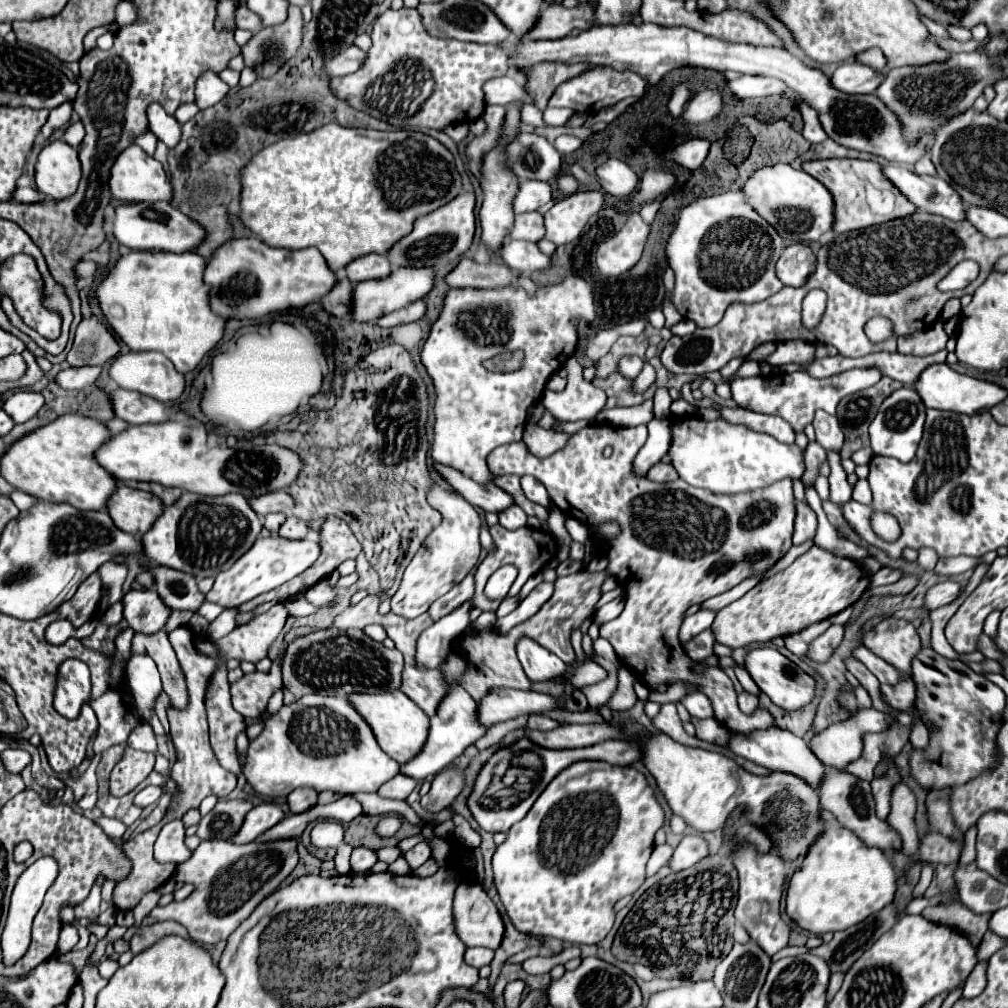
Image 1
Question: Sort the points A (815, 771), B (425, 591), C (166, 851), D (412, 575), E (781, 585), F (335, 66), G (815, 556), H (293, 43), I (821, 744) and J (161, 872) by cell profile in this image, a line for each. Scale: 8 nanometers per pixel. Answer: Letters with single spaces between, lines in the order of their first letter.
A
B D
C
E G
F
H
I
J

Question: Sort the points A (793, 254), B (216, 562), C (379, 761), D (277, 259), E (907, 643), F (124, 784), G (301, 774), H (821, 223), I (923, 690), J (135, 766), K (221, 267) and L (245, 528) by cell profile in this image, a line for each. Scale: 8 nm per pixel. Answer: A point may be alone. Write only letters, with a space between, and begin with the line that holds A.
A
B L
C G
D K
E
F J
H
I

